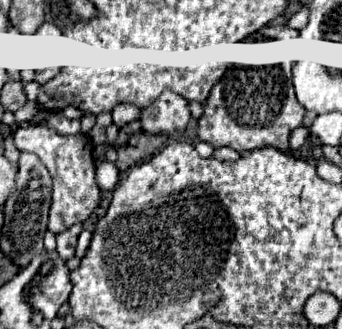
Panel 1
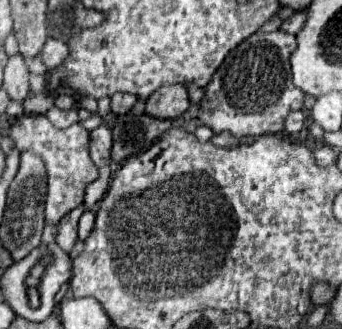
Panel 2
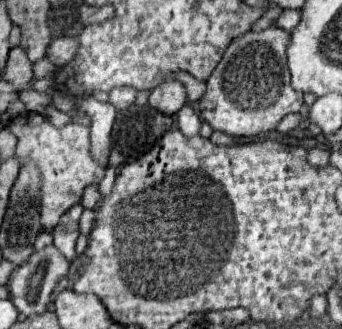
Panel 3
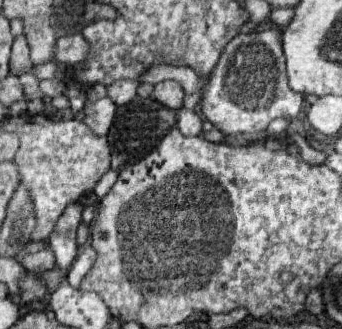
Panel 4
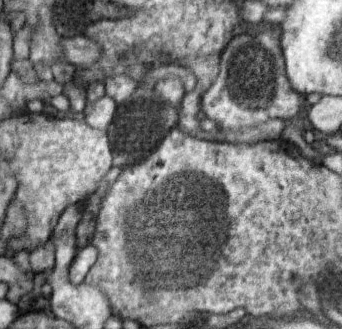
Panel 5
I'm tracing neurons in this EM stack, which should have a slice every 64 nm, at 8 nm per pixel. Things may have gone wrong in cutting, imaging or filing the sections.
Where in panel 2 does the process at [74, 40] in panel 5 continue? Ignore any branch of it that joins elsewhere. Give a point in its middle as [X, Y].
[56, 52]

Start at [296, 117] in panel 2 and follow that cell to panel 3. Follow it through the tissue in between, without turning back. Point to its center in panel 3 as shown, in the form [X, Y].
[287, 125]

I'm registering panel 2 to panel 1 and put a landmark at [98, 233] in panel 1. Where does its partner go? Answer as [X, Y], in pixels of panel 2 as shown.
[98, 216]

